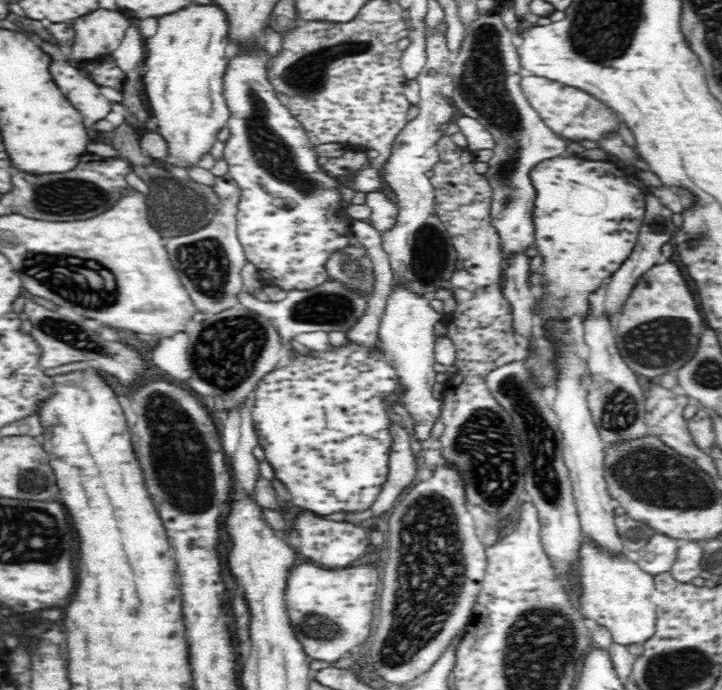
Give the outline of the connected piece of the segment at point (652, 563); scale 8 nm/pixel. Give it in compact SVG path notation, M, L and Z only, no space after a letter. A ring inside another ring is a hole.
M654 534L645 547L636 552L636 563L645 573L656 576L669 572L677 557L679 541L667 535Z

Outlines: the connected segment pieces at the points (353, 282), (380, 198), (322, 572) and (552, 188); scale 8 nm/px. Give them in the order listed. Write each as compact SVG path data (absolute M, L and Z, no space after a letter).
M349 245L336 250L328 256L324 267L331 280L339 280L366 295L372 290L372 263L364 247Z
M376 190L367 193L365 204L372 210L368 220L370 226L376 229L380 236L385 235L397 221L398 209L393 197L389 197L389 193Z
M304 563L291 568L284 589L284 605L290 627L306 656L332 664L362 644L374 629L370 622L375 620L372 608L378 588L378 570L374 564L330 570L318 566Z
M558 155L554 156L554 158L546 158L546 160L542 160L542 162L538 162L536 166L532 166L532 170L530 170L530 181L532 181L532 188L535 190L535 198L534 198L534 208L532 210L532 223L534 223L534 243L536 244L536 250L540 252L540 256L542 256L542 267L540 270L542 272L542 282L544 282L544 298L540 298L540 300L536 300L532 303L531 306L531 314L533 316L540 316L542 312L546 312L546 316L544 316L544 325L543 329L545 331L544 336L540 338L534 338L533 334L528 337L528 345L525 351L522 352L521 358L523 362L523 366L527 369L528 379L527 382L532 385L538 385L538 388L542 388L545 390L546 386L552 386L555 383L557 386L558 380L561 379L561 342L559 342L559 338L557 336L553 336L553 332L551 330L547 330L547 325L554 325L554 322L562 322L562 320L570 320L570 318L574 318L574 316L578 316L578 318L584 319L584 321L590 316L591 305L590 305L590 294L592 292L596 292L600 286L602 286L602 282L606 280L606 278L610 278L610 274L614 274L620 266L622 266L622 262L632 254L632 250L634 250L634 246L636 246L636 238L638 238L638 232L640 232L642 226L645 212L646 212L646 195L645 190L638 185L634 185L628 177L624 176L624 169L616 164L616 162L611 162L610 160L605 161L590 161L587 159L577 158L574 155Z

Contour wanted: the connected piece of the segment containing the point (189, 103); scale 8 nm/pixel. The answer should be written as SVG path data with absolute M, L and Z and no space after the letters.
M196 3L174 14L160 16L158 32L146 42L148 58L144 65L148 72L142 76L145 98L153 116L157 118L156 132L167 140L169 155L165 161L170 165L186 169L197 164L205 153L210 153L217 140L216 135L230 116L223 97L223 76L228 64L226 46L229 40L229 18L225 10L217 3Z

